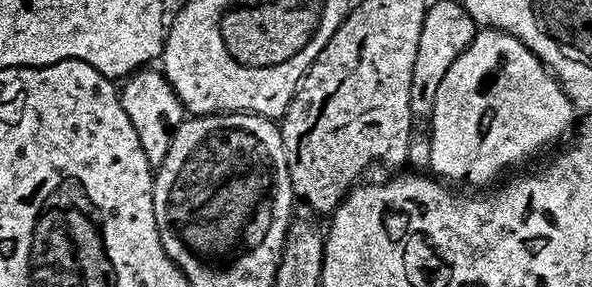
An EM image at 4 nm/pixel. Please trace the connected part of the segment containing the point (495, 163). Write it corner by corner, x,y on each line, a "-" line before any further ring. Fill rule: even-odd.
478,29
474,35
474,40
448,68
440,87
436,92
435,107
432,116
434,123
434,133
430,139
430,163
434,166
433,174
443,180
467,179
470,183
490,183
493,184
502,167
510,167
513,163
522,163
529,155
534,155
545,143
550,143
553,139
562,139
571,134
576,123
576,108
574,102
564,93
564,89
559,85
557,79
550,74
549,67
543,65
538,58
516,37
512,37
506,31
497,29

